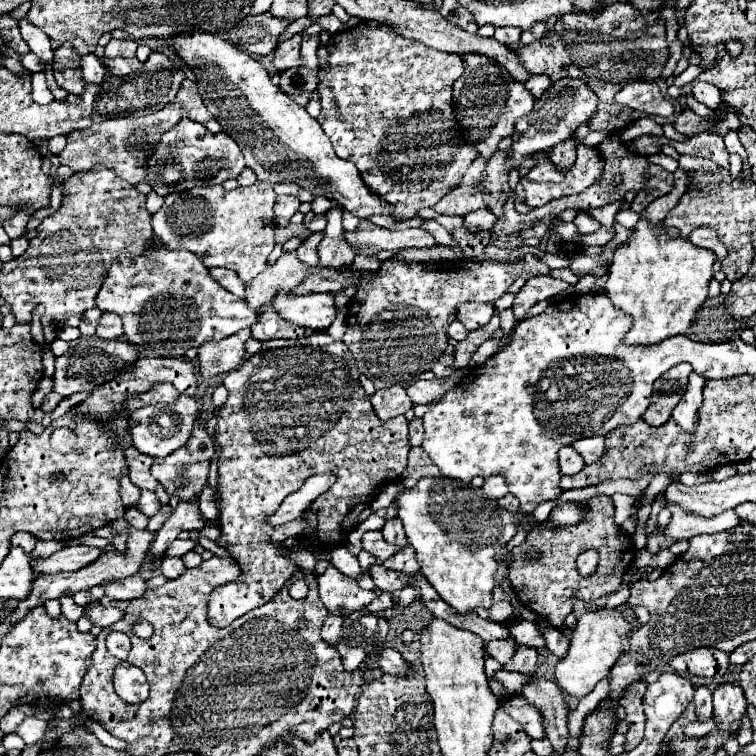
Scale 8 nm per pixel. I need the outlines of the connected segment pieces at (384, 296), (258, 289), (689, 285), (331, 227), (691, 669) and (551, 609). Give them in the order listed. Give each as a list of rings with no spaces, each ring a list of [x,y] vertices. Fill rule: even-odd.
[[[533,257],[531,261],[517,259],[513,263],[503,261],[473,261],[473,259],[459,259],[459,261],[435,261],[435,263],[397,263],[385,261],[381,269],[375,273],[373,281],[359,281],[357,293],[349,303],[349,317],[347,317],[347,331],[343,335],[343,343],[355,357],[357,369],[361,375],[373,381],[375,389],[383,389],[389,385],[407,385],[411,379],[429,371],[439,361],[441,353],[449,345],[447,325],[455,321],[457,305],[465,301],[477,303],[495,303],[499,297],[507,293],[507,289],[523,275],[531,271],[533,275],[543,273],[541,259]]]
[[[287,251],[271,265],[271,269],[265,269],[263,273],[259,273],[259,277],[255,277],[255,281],[245,285],[245,299],[249,301],[249,305],[255,305],[255,309],[259,309],[261,305],[269,303],[271,295],[275,295],[279,289],[295,289],[295,285],[299,285],[307,277],[307,273],[309,267],[297,259],[295,251]]]
[[[641,219],[635,225],[635,233],[629,237],[629,241],[615,249],[615,257],[609,267],[609,275],[605,283],[605,291],[611,297],[611,303],[633,317],[633,327],[623,339],[623,343],[625,345],[657,345],[669,337],[685,333],[691,327],[697,311],[707,299],[707,285],[713,277],[713,271],[711,271],[713,263],[715,263],[715,253],[711,253],[709,249],[699,249],[683,239],[669,239],[661,223],[651,225]]]
[[[335,205],[331,207],[325,217],[327,217],[327,227],[325,227],[325,239],[319,245],[319,265],[321,267],[331,267],[331,269],[345,269],[347,261],[353,261],[355,251],[345,239],[345,231],[341,227],[341,217],[343,217],[343,207]]]
[[[701,647],[701,649],[691,649],[687,653],[677,655],[669,665],[673,671],[685,671],[691,675],[701,675],[701,677],[723,677],[727,671],[727,653],[711,647]]]
[[[601,495],[589,499],[589,517],[583,523],[563,529],[535,529],[527,533],[527,541],[513,549],[513,565],[509,569],[509,579],[519,601],[537,615],[547,617],[551,625],[559,629],[565,623],[565,617],[571,613],[571,605],[567,603],[567,599],[575,595],[583,601],[589,601],[615,593],[621,585],[621,577],[633,563],[633,555],[633,541],[621,527],[613,523],[611,497]],[[529,549],[539,549],[539,557],[527,559]],[[587,549],[595,549],[599,553],[599,565],[593,575],[583,577],[579,575],[575,561],[577,555]]]

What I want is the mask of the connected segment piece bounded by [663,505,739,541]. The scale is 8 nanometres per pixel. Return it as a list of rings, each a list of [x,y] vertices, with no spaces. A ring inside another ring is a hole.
[[[674,505],[675,517],[671,523],[663,529],[663,535],[675,541],[681,539],[691,539],[699,533],[717,533],[717,531],[727,531],[733,529],[739,523],[739,517],[735,511],[721,513],[719,517],[691,517],[691,513],[683,513],[681,508]]]

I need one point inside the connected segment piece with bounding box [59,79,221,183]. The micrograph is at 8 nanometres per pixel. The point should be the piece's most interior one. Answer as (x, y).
(130, 140)

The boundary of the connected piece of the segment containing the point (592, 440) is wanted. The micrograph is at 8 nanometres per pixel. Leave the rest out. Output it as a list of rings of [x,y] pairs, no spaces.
[[[585,437],[585,439],[579,439],[579,441],[575,441],[573,447],[583,455],[583,459],[585,459],[587,465],[599,461],[599,457],[605,451],[603,437]]]

